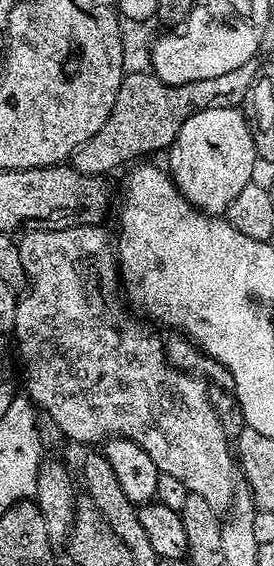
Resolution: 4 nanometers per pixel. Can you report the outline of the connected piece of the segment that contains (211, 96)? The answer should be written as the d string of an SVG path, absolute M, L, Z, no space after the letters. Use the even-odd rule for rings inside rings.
M256 61L248 62L235 68L235 72L223 72L223 76L211 76L211 80L199 80L178 86L160 82L152 72L126 73L119 84L111 116L107 116L103 128L99 128L99 132L95 132L91 140L87 140L72 154L72 166L84 174L105 176L108 175L108 170L121 165L124 167L140 156L153 156L149 154L155 153L156 150L168 151L179 128L183 128L183 120L187 120L195 112L207 108L240 107L250 97L258 81L257 65Z

